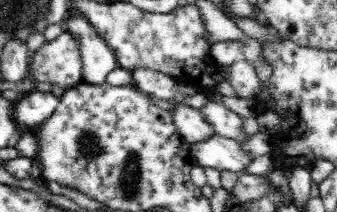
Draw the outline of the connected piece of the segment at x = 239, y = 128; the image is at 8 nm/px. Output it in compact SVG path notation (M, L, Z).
M208 100L205 109L200 111L204 113L208 122L214 125L216 134L223 138L234 140L240 145L248 143L253 138L252 135L248 136L244 129L243 118L224 105Z

